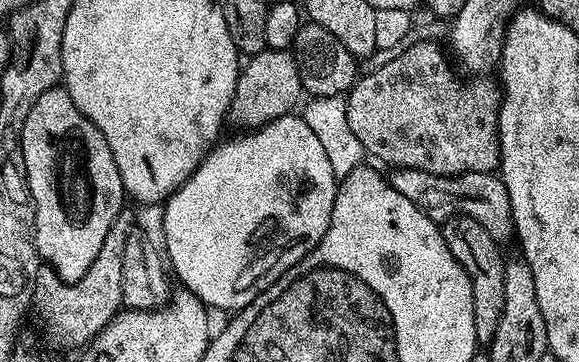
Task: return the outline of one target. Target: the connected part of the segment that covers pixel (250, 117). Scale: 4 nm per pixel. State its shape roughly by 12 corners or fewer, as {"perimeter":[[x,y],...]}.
{"perimeter":[[292,51],[240,65],[228,119],[252,130],[302,103]]}

